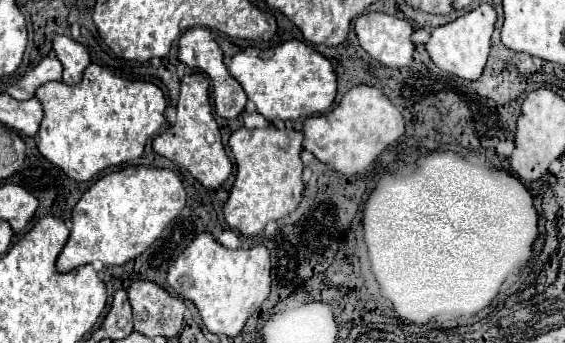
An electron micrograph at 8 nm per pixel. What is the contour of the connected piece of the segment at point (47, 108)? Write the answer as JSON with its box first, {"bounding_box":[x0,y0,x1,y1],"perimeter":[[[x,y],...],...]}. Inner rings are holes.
{"bounding_box":[35,64,167,182],"perimeter":[[[91,64],[85,70],[81,84],[69,86],[63,82],[49,82],[37,88],[35,96],[41,100],[45,112],[41,128],[35,136],[37,148],[49,162],[59,166],[71,180],[77,182],[87,182],[111,166],[137,160],[143,154],[147,140],[167,124],[165,118],[167,98],[159,86],[151,82],[119,78],[99,64]]]}

